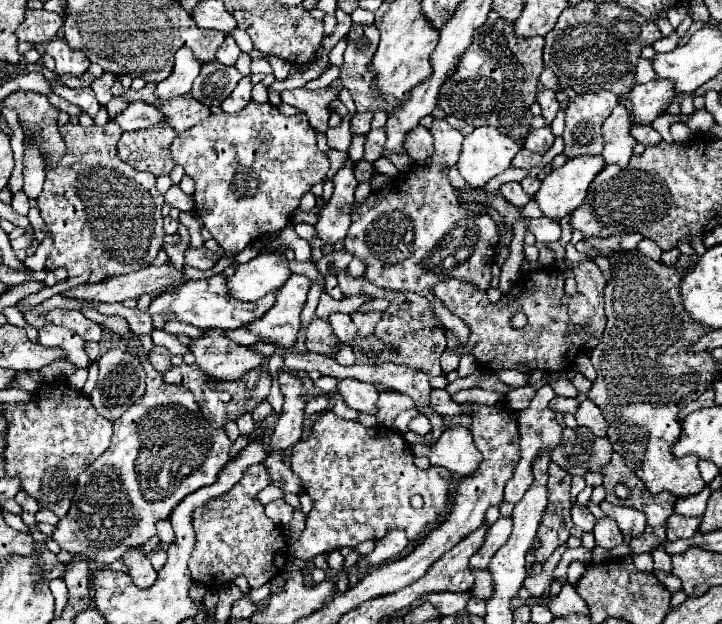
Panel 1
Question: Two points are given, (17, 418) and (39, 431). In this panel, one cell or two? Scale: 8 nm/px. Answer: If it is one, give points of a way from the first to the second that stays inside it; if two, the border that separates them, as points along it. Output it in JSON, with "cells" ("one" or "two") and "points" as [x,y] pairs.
{"cells":"one","points":[[20,431]]}

